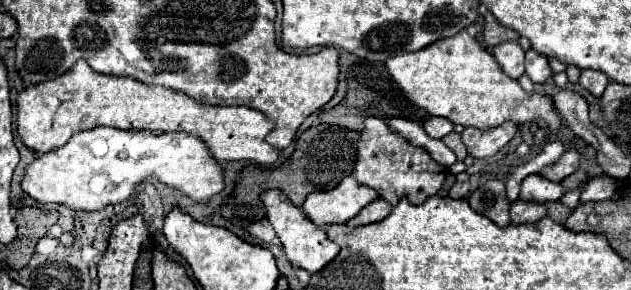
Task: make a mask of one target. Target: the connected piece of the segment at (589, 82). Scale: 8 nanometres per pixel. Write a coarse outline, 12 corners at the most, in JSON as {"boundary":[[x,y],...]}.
{"boundary":[[581,71],[579,85],[601,97],[609,77],[601,71]]}

